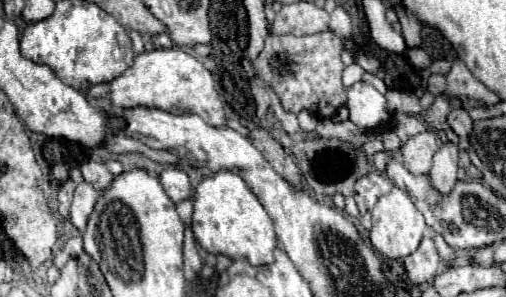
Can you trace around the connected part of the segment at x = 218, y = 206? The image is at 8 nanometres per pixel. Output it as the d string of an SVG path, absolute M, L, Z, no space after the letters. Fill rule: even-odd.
M219 171L205 177L195 189L195 211L191 229L197 244L209 253L221 253L229 259L247 259L251 265L273 263L273 251L277 247L273 221L265 207L259 203L257 195L249 185L233 171Z

